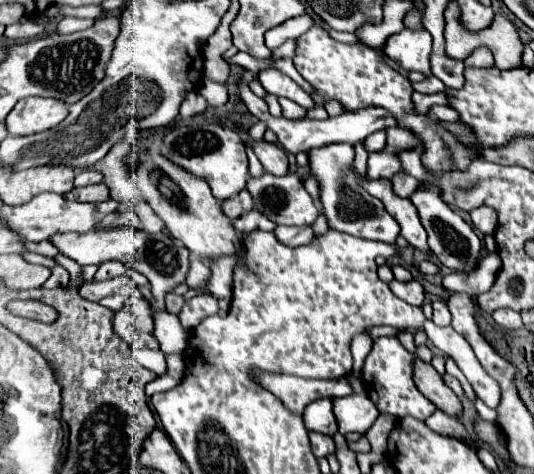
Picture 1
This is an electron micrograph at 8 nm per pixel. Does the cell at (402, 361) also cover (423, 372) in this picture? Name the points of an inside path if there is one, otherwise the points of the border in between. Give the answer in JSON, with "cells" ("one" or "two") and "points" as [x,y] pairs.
{"cells":"two","points":[[415,356],[413,366],[414,383],[418,391],[434,403],[437,408]]}

